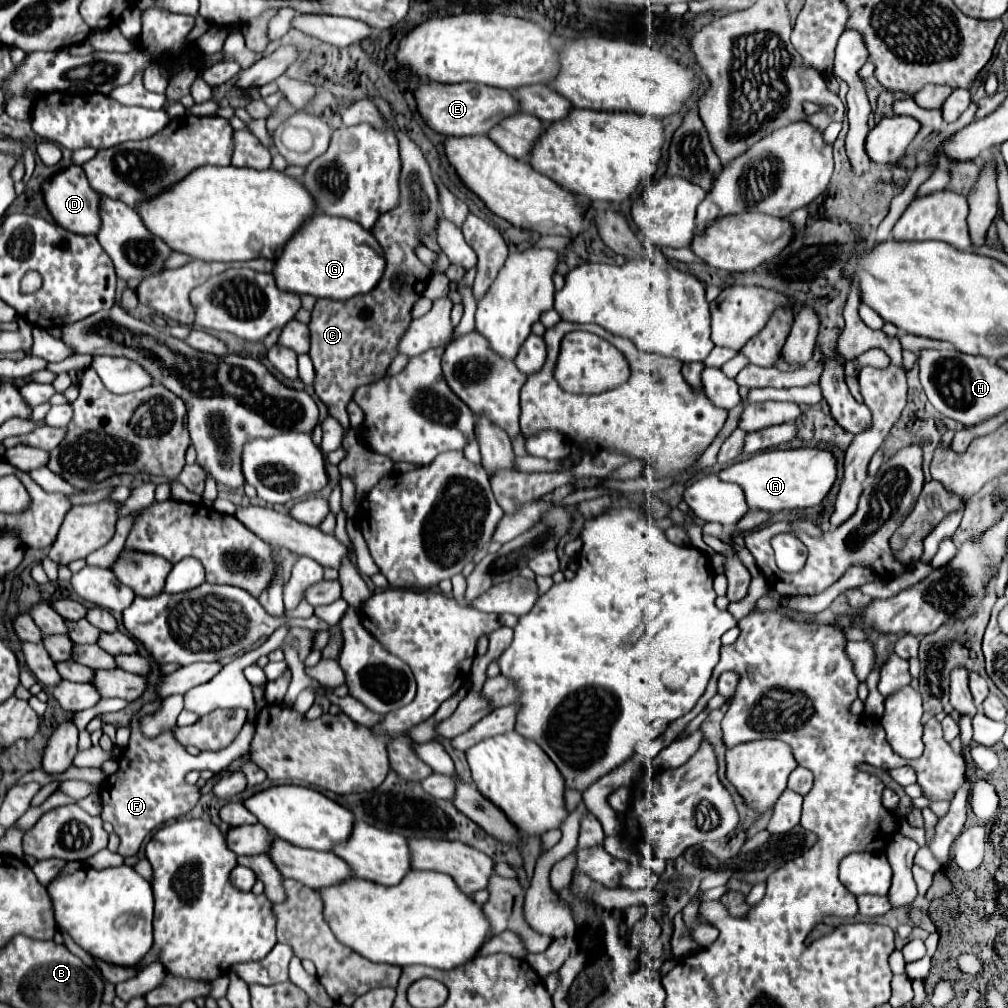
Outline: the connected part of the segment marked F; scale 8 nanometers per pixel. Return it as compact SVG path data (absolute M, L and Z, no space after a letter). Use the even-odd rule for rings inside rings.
M159 701L149 703L143 707L139 715L135 715L131 723L131 739L129 745L119 755L119 769L111 777L103 781L101 787L101 803L103 813L101 819L109 821L119 835L121 843L117 853L123 857L137 855L143 839L161 823L167 823L169 819L185 815L199 799L199 789L195 785L185 783L185 775L189 771L203 771L209 769L213 773L219 773L223 767L227 767L231 761L243 757L249 751L249 743L253 739L253 721L245 723L241 733L233 739L233 743L221 751L203 751L199 755L189 755L181 743L175 741L173 733L167 731L155 739L147 739L139 731L139 719L147 713L153 713L159 707Z

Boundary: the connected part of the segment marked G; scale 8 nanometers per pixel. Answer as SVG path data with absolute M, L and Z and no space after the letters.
M325 213L309 219L305 227L301 227L301 233L297 233L293 241L289 239L289 245L285 245L283 255L275 261L273 269L279 289L337 301L347 301L359 293L373 291L383 273L385 251L381 251L373 233L351 219Z

